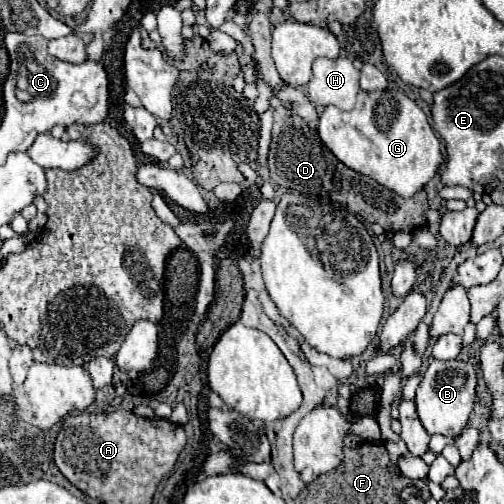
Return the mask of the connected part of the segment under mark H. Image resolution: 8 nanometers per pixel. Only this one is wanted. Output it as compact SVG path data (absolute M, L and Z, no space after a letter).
M316 59L312 63L314 77L308 83L308 99L318 107L336 105L344 111L354 107L358 95L358 71L352 61L338 59Z

